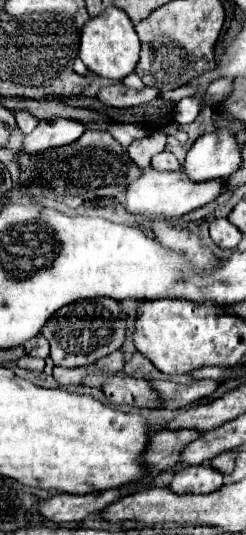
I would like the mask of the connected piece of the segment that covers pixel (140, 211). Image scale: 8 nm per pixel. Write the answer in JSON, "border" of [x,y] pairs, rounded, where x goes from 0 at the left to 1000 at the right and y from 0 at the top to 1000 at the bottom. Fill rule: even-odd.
{"border":[[[593,314],[585,329],[528,344],[512,355],[512,389],[528,400],[577,407],[577,411],[699,411],[724,404],[748,404],[862,374],[878,374],[911,359],[919,336],[846,336],[829,344],[789,344],[789,336],[764,336],[748,329],[748,318],[715,321],[634,321],[626,314]]]}

